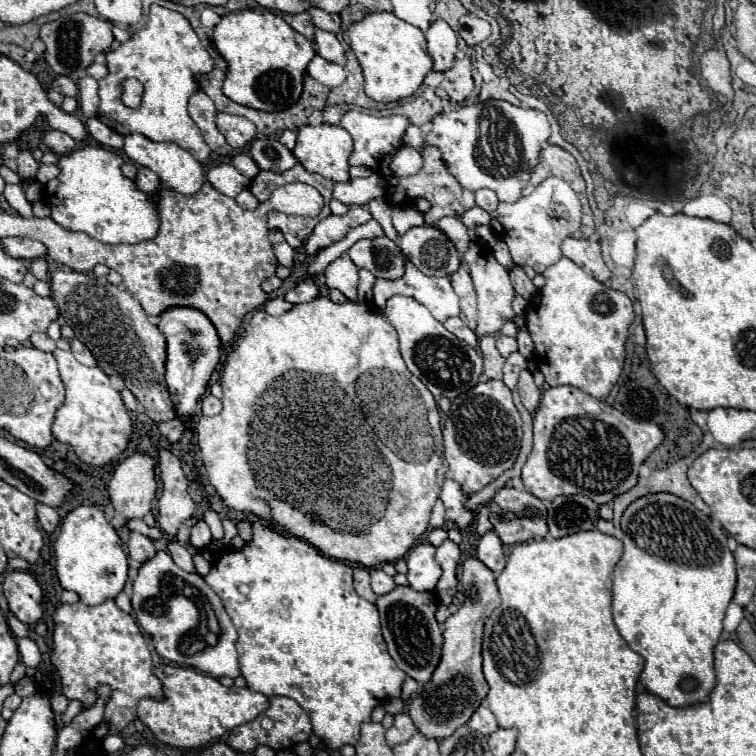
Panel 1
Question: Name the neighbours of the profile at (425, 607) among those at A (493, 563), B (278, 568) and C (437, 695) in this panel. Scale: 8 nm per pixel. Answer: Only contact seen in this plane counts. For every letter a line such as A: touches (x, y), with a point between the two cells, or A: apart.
A: apart
B: touches (386, 643)
C: touches (438, 663)

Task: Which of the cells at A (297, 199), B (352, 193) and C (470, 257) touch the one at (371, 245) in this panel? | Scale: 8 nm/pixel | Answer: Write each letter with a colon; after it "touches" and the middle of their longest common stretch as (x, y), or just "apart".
A: apart
B: apart
C: apart

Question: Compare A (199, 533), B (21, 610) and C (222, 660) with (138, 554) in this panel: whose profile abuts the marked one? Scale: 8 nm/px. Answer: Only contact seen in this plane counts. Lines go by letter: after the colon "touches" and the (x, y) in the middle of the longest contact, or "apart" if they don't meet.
A: apart
B: apart
C: touches (150, 558)

